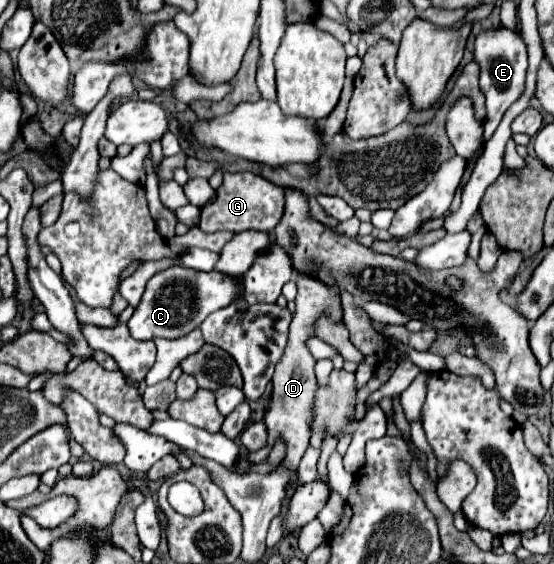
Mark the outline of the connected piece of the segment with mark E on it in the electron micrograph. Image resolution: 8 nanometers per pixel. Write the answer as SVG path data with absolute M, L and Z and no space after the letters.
M486 30L476 38L474 60L480 64L480 90L486 96L486 120L484 120L484 140L490 140L498 128L504 112L522 96L526 70L528 70L528 52L522 38L508 30Z

